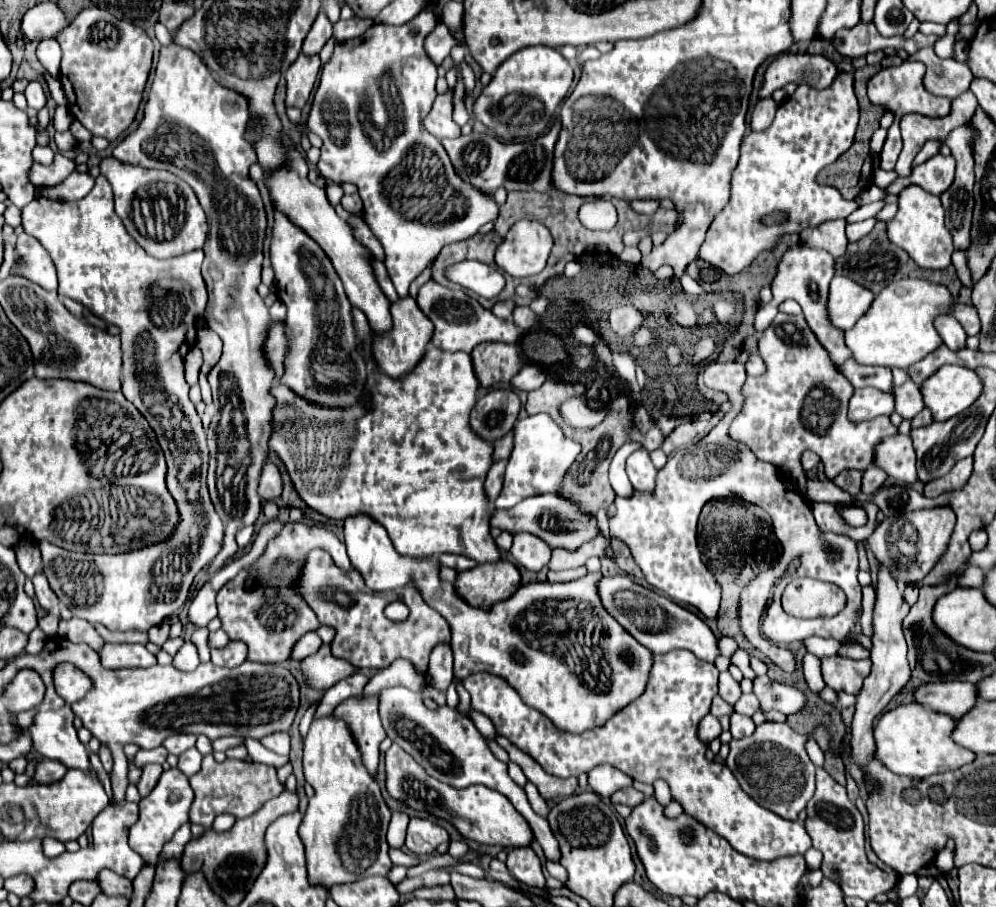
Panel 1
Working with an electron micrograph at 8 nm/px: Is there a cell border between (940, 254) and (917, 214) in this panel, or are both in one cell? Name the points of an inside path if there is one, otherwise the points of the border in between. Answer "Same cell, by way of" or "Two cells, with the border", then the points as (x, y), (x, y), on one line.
Same cell, by way of (929, 235)

